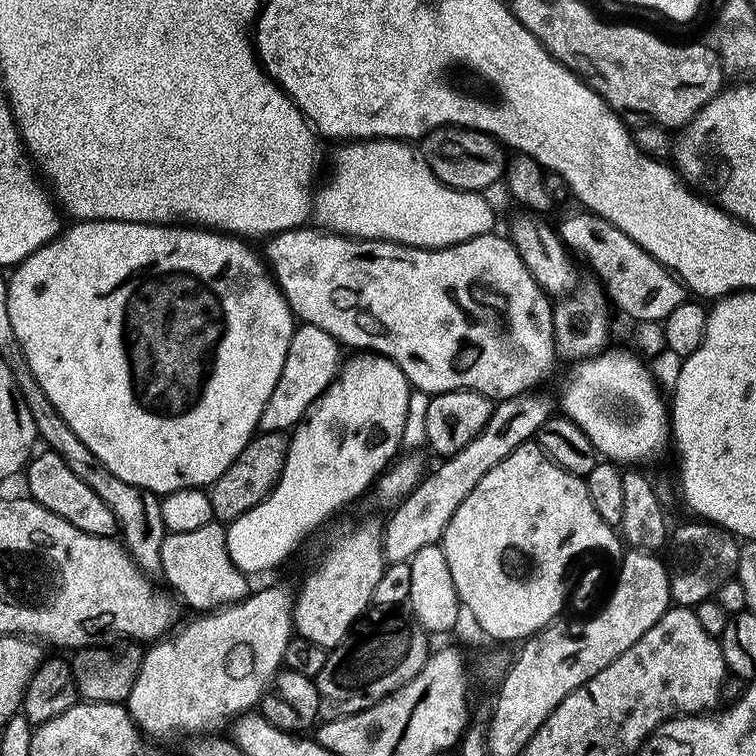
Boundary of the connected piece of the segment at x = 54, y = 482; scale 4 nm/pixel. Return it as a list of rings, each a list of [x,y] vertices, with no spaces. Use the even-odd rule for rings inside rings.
[[[37,451],[26,465],[27,495],[42,506],[46,506],[46,510],[58,514],[58,518],[66,518],[66,522],[70,522],[70,526],[78,526],[78,530],[82,530],[86,534],[115,537],[118,532],[117,522],[106,502],[102,498],[98,498],[94,490],[71,471],[56,452],[43,451]]]

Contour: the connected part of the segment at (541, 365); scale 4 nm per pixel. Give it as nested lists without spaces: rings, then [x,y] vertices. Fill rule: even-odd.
[[[301,226],[292,228],[288,232],[269,235],[266,240],[268,245],[262,248],[263,259],[297,321],[318,326],[318,330],[326,330],[326,334],[340,341],[345,349],[375,352],[377,356],[390,358],[390,362],[394,362],[398,370],[406,374],[409,385],[417,393],[435,394],[465,388],[499,402],[511,400],[513,396],[525,395],[529,390],[535,389],[532,388],[535,384],[542,383],[551,374],[552,367],[555,366],[556,360],[558,361],[558,349],[552,329],[553,305],[546,293],[538,286],[538,282],[534,282],[530,270],[526,270],[526,262],[522,262],[518,250],[507,235],[496,236],[497,233],[491,231],[460,244],[450,245],[448,248],[413,248],[410,245],[396,244],[394,241],[360,240],[308,227]]]

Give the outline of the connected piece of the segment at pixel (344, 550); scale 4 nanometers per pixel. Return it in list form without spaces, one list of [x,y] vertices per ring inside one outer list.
[[[368,520],[357,528],[349,530],[345,536],[340,536],[328,548],[324,561],[309,574],[301,586],[292,605],[292,626],[295,635],[310,638],[310,642],[318,642],[318,646],[333,649],[340,644],[355,629],[358,621],[367,613],[372,601],[372,592],[378,586],[386,567],[384,558],[384,537],[381,525]]]

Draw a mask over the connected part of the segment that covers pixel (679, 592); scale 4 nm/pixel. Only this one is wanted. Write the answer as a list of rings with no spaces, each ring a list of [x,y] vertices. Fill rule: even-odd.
[[[692,523],[696,524],[680,524],[671,529],[666,544],[666,567],[672,604],[695,609],[696,604],[710,599],[728,579],[731,581],[735,577],[742,544],[732,533],[716,524]]]

